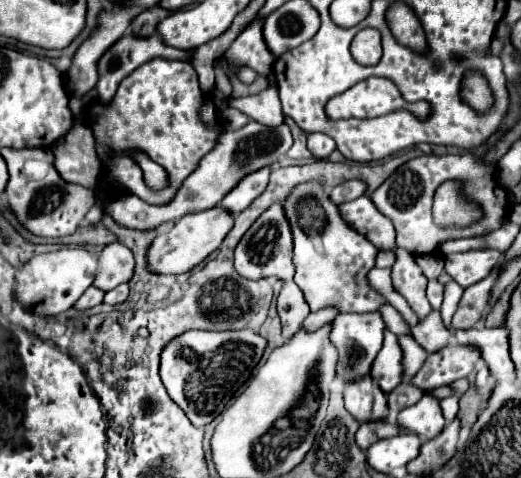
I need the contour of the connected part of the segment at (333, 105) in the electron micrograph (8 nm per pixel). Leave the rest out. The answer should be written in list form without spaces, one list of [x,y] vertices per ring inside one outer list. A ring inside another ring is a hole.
[[[367,78],[331,98],[326,106],[331,118],[375,118],[407,108],[407,102],[391,80]]]

